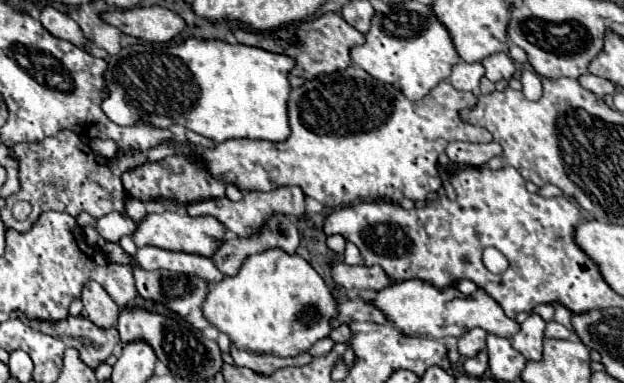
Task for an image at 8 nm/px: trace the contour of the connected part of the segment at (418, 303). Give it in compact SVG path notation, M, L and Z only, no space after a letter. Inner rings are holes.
M411 279L411 281L403 281L399 285L389 285L389 287L381 289L375 295L375 299L371 299L367 303L377 307L385 315L385 321L391 327L399 329L407 337L419 337L419 335L427 335L427 337L435 337L435 339L449 337L449 335L461 337L463 333L467 333L475 327L481 327L487 333L495 333L499 337L513 337L519 331L519 323L509 319L503 313L503 309L499 307L499 303L481 289L477 289L477 293L473 297L465 297L455 287L439 291L425 281Z

